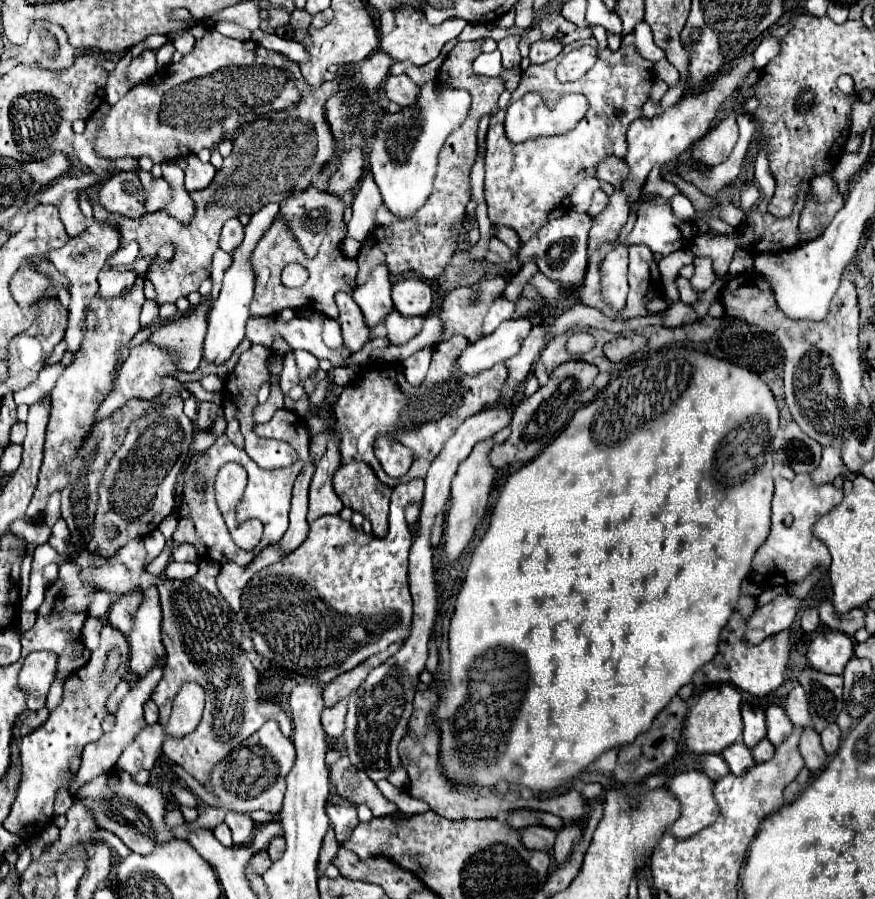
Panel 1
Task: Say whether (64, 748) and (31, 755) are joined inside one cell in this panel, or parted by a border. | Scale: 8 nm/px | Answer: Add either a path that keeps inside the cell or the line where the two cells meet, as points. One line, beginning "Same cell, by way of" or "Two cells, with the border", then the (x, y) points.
Same cell, by way of (48, 751)

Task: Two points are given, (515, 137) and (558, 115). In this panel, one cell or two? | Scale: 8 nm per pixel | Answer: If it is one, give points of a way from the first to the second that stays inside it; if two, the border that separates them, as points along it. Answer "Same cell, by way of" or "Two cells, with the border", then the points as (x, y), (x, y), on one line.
Same cell, by way of (531, 128)

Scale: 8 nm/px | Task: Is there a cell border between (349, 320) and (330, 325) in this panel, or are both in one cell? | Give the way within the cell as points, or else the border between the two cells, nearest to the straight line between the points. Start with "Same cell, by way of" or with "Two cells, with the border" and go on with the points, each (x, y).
Two cells, with the border (338, 320), (339, 326), (341, 327), (344, 345), (346, 345), (346, 347), (352, 352)

